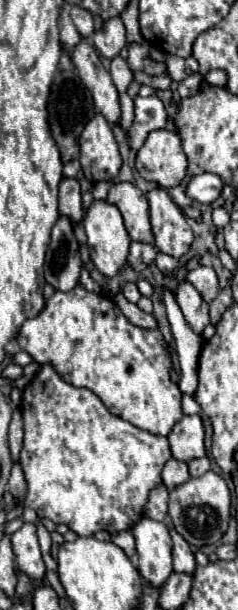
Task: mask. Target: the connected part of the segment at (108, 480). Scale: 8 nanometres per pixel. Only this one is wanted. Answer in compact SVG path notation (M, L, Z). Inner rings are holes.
M41 365L35 379L23 391L21 413L25 419L25 441L19 461L29 485L25 507L37 511L41 519L47 517L55 523L65 523L77 535L93 535L95 531L109 531L113 535L131 529L143 515L143 505L147 503L149 491L161 483L161 469L171 457L171 451L177 461L185 463L205 455L205 429L199 415L183 415L183 419L175 423L169 437L147 433L109 413L93 391L65 383L51 365Z

